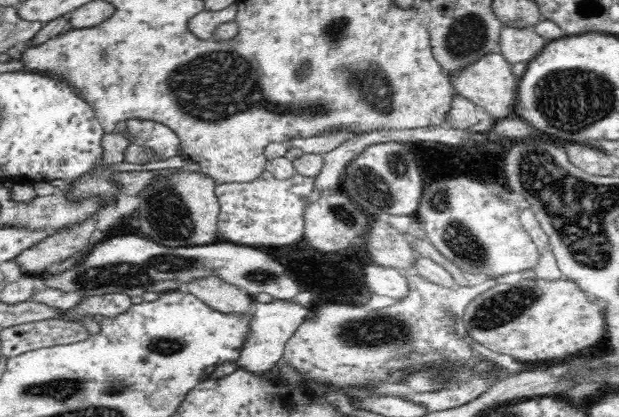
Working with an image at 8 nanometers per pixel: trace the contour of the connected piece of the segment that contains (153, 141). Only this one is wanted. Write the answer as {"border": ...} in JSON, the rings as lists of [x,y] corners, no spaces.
{"border":[[[129,119],[126,128],[139,139],[139,143],[162,159],[181,155],[179,137],[164,124],[150,120]]]}

